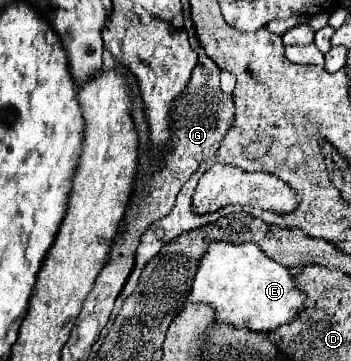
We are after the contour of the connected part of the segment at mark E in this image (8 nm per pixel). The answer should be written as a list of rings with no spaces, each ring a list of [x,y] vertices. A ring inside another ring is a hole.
[[[211,243],[203,257],[199,259],[199,267],[195,273],[195,281],[189,293],[189,299],[195,303],[209,303],[215,309],[217,323],[229,323],[235,327],[247,327],[251,331],[273,331],[281,325],[291,323],[305,309],[305,293],[297,289],[295,275],[291,269],[269,259],[257,243]]]

